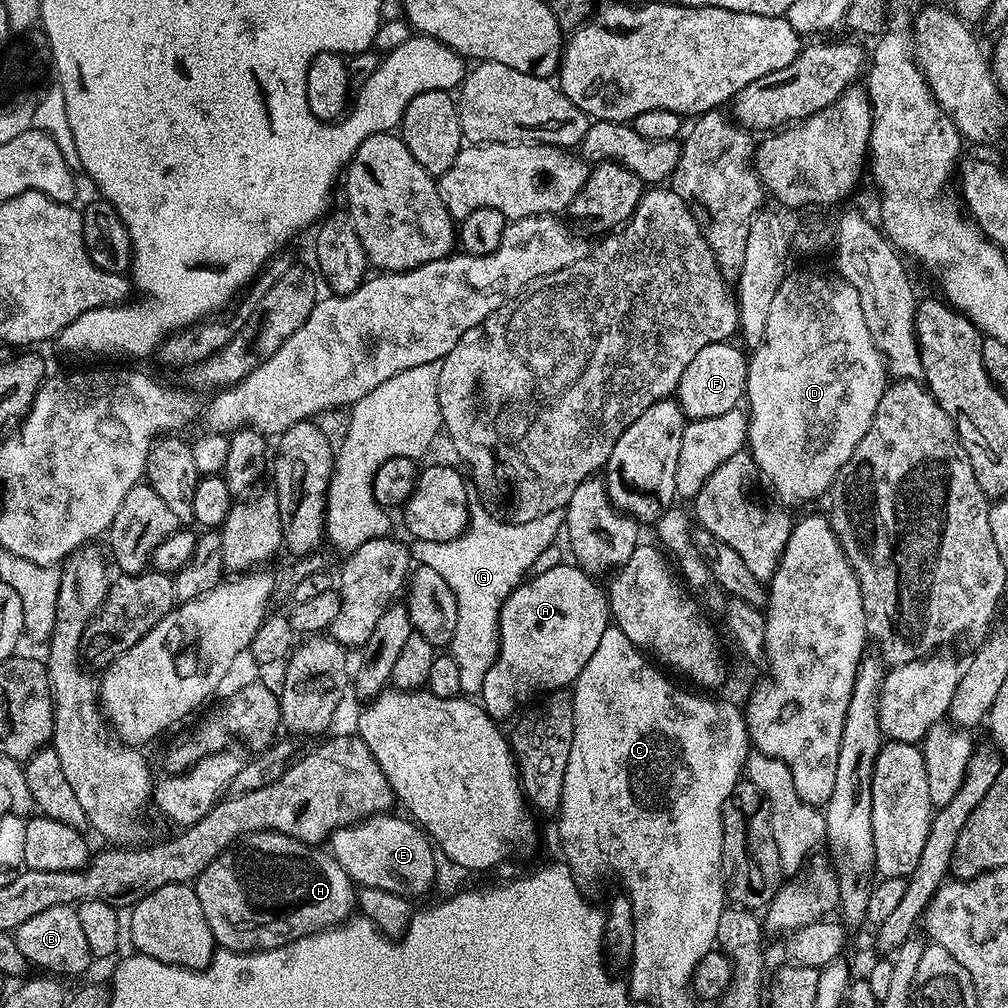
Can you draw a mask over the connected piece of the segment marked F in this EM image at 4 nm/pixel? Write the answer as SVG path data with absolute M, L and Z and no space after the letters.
M725 342L702 346L702 350L694 354L690 366L682 370L674 399L688 420L716 418L718 414L726 414L726 410L734 410L745 399L748 390L748 356L743 352L743 347L735 348L734 345Z

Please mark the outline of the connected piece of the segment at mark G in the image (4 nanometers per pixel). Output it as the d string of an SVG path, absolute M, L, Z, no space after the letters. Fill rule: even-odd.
M473 503L468 529L458 538L450 542L416 540L411 545L411 555L415 559L417 556L420 564L442 574L456 599L456 625L450 655L458 662L461 693L479 693L482 678L486 678L486 670L490 670L500 649L500 607L537 567L536 559L555 542L564 527L563 511L542 514L542 518L534 518L534 522L510 524L503 518L495 520L482 505Z

